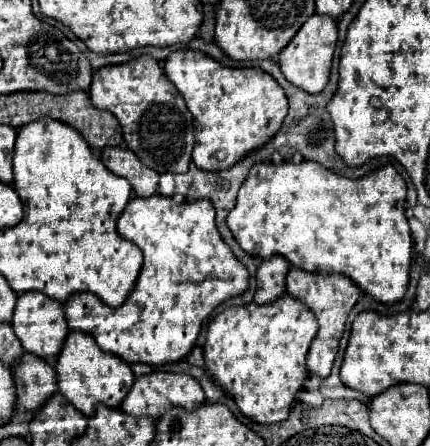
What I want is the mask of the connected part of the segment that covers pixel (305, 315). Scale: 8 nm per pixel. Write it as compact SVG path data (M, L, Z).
M283 296L269 306L257 306L257 304L231 306L221 314L217 314L207 326L205 346L203 346L205 362L211 376L217 380L221 388L225 388L233 396L239 412L245 418L257 424L277 424L289 416L297 392L303 390L303 382L307 378L305 356L315 334L317 334L315 316L305 308L305 304L301 304L291 296Z

